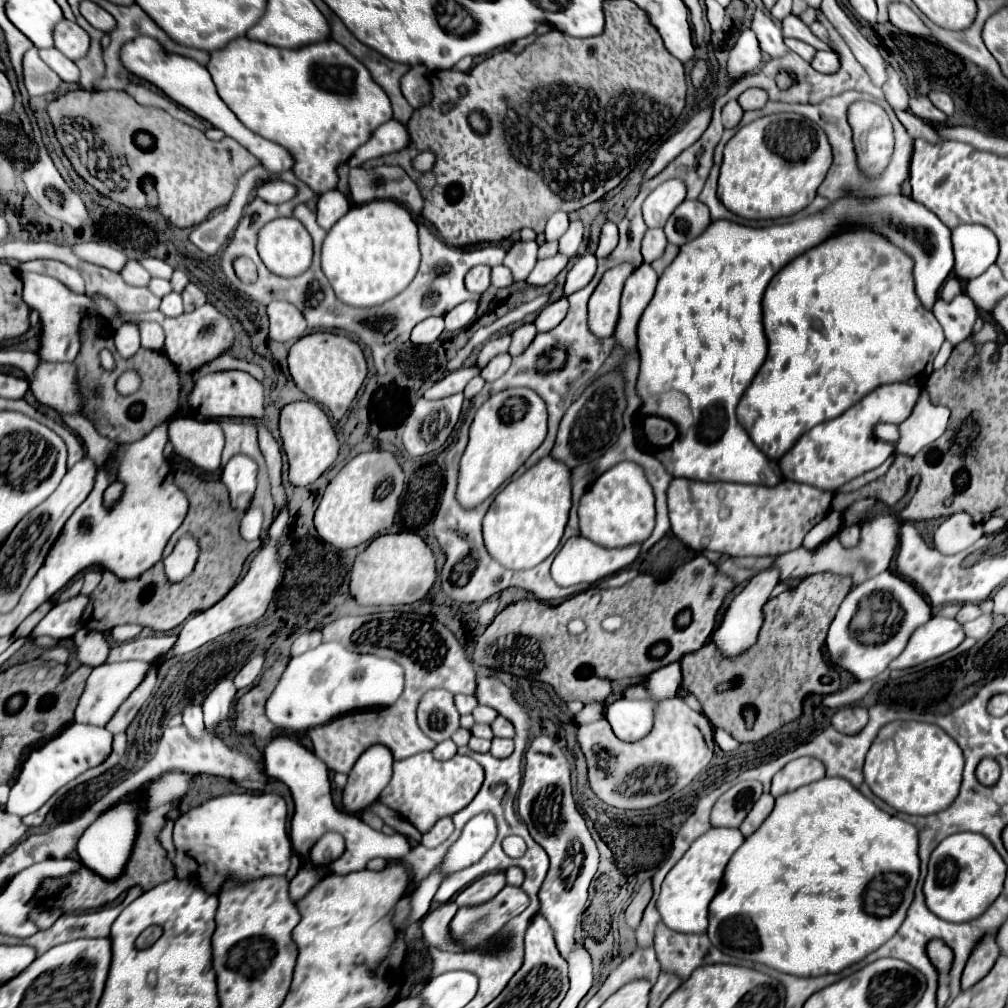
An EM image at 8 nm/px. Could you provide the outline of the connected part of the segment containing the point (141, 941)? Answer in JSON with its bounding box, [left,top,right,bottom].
[136,927,162,949]

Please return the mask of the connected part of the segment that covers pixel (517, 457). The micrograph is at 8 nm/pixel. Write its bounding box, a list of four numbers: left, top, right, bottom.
[458,387,548,509]

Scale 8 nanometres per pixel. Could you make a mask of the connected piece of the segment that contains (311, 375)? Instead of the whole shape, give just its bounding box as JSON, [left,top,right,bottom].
[288,331,368,421]

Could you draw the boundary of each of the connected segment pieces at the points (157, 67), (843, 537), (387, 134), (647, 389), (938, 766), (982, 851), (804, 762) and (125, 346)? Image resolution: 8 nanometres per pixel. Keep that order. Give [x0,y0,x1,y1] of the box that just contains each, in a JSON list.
[[122,35,294,173],[838,525,860,547],[352,119,410,167],[638,195,954,485],[864,721,964,815],[924,833,1006,923],[770,757,824,797],[114,325,140,357]]

